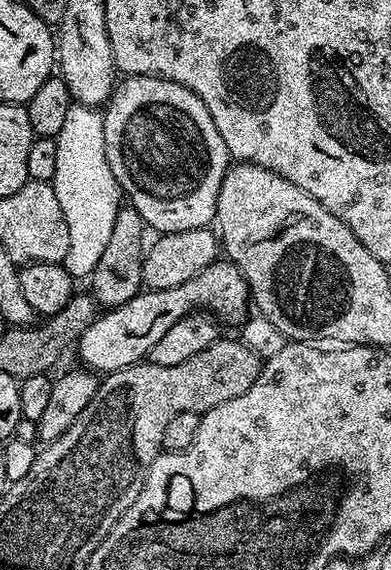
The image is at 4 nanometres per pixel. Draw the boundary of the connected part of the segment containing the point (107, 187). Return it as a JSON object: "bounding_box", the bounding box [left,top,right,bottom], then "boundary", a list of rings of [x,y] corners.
{"bounding_box":[50,104,122,279],"boundary":[[[73,104],[55,140],[58,165],[50,184],[70,228],[70,252],[66,252],[62,264],[73,279],[87,279],[110,240],[110,232],[114,232],[114,216],[118,216],[122,205],[120,185],[114,180],[114,172],[110,172],[110,160],[106,160],[103,113],[95,106]]]}

